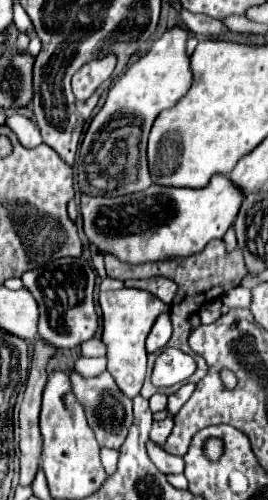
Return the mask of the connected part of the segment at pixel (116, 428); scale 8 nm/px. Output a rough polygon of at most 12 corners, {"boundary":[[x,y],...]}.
{"boundary":[[70,373],[100,447],[120,449],[132,413],[112,375]]}

